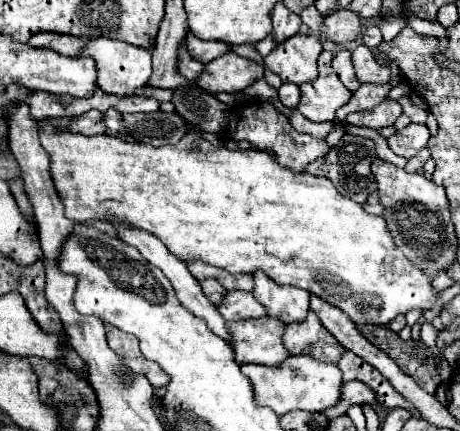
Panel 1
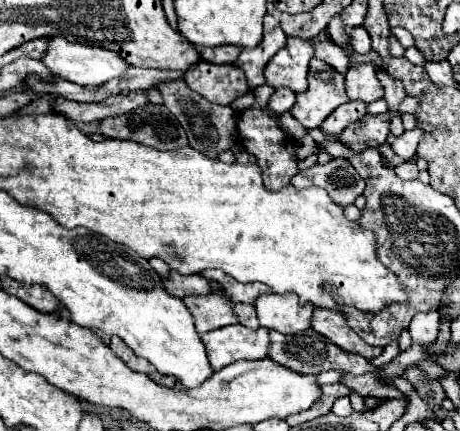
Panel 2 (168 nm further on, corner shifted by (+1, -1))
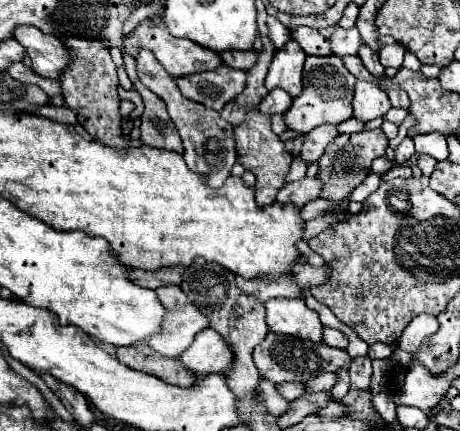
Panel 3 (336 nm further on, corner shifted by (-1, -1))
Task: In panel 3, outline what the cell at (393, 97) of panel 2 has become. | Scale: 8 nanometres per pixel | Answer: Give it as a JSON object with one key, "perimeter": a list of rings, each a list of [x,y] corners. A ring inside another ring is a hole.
{"perimeter":[[[361,44],[361,48],[359,48],[359,52],[357,52],[357,56],[361,56],[361,62],[363,62],[363,66],[375,76],[375,78],[381,78],[383,76],[383,72],[385,72],[385,68],[381,66],[381,62],[379,62],[379,54],[375,52],[375,50],[371,50],[369,46],[365,46],[365,44]]]}

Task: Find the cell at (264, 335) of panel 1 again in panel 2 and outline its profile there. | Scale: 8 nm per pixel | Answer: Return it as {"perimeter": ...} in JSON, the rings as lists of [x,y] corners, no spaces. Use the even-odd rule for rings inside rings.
{"perimeter":[[[243,324],[223,326],[201,336],[207,346],[211,366],[225,368],[237,360],[261,360],[271,348],[267,328],[247,328]]]}

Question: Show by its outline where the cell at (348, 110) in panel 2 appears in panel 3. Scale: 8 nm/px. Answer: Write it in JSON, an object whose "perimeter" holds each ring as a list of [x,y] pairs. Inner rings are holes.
{"perimeter":[[[325,124],[325,126],[317,126],[313,132],[303,136],[303,148],[299,158],[305,160],[307,164],[313,164],[321,158],[321,154],[325,152],[325,146],[337,136],[337,128],[333,124]]]}

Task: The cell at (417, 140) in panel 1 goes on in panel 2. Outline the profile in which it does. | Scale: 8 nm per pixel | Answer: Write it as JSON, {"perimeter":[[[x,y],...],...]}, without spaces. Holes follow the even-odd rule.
{"perimeter":[[[419,128],[405,130],[401,136],[397,136],[397,140],[391,144],[391,148],[403,160],[413,160],[415,158],[415,150],[417,150],[421,138],[423,138],[423,130],[419,130]]]}

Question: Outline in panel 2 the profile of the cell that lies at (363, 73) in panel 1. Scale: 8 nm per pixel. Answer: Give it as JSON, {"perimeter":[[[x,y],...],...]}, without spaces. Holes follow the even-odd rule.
{"perimeter":[[[357,64],[351,66],[345,78],[349,100],[373,102],[383,98],[383,84],[377,78],[377,70],[373,64]]]}

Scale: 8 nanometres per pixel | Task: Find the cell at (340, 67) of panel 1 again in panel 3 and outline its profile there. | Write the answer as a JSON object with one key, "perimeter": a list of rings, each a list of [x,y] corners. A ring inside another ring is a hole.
{"perimeter":[[[299,26],[297,30],[291,30],[291,38],[299,42],[305,54],[315,54],[315,56],[329,56],[329,40],[317,32],[315,28]]]}

